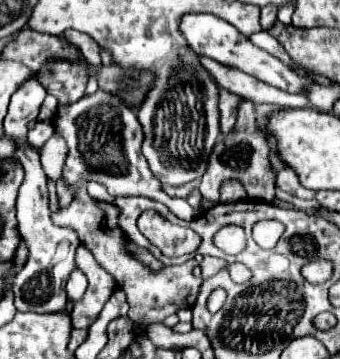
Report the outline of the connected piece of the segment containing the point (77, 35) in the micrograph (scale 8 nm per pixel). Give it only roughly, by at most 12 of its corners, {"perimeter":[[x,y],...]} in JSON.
{"perimeter":[[69,29],[63,35],[81,49],[85,59],[99,65],[99,45],[89,35]]}

